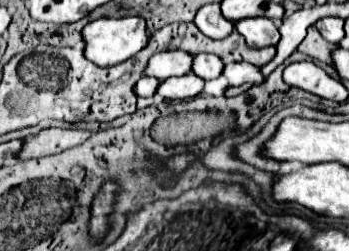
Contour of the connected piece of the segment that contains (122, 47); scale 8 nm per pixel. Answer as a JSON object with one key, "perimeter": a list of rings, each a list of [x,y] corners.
{"perimeter":[[[141,17],[97,19],[83,27],[85,57],[99,67],[131,59],[147,45],[147,39],[149,35]]]}

